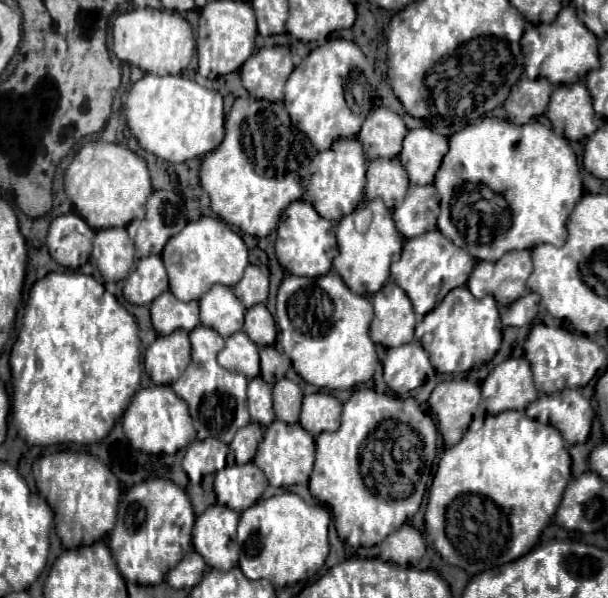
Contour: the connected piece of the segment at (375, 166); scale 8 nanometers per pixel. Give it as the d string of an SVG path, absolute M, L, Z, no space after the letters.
M377 159L369 163L367 169L367 199L383 199L385 207L393 209L399 201L403 201L409 189L409 177L399 163L399 159Z

